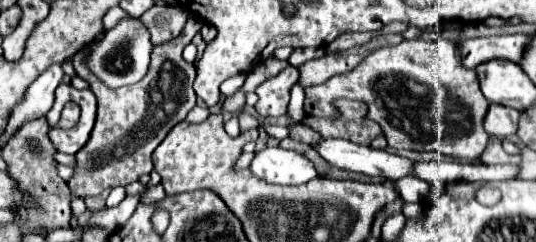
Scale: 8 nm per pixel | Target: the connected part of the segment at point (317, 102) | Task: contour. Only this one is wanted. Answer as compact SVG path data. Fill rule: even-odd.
M411 39L411 41L401 41L395 47L375 49L353 69L353 85L349 85L347 75L335 75L321 85L307 87L305 113L315 117L333 117L335 115L333 103L341 97L367 103L369 119L381 125L387 145L395 149L437 151L453 159L477 161L489 141L489 135L485 135L483 129L483 119L485 119L485 111L489 109L489 101L483 97L477 83L477 75L473 75L473 69L461 67L457 45L447 39L437 39L437 41Z

